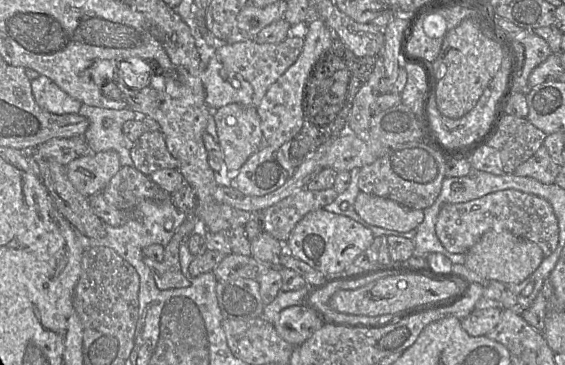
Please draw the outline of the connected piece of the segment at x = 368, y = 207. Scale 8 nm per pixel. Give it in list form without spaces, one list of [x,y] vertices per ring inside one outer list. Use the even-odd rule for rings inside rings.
[[[363,191],[358,193],[354,208],[368,224],[398,232],[416,229],[424,219],[422,209],[409,208],[394,200]]]

